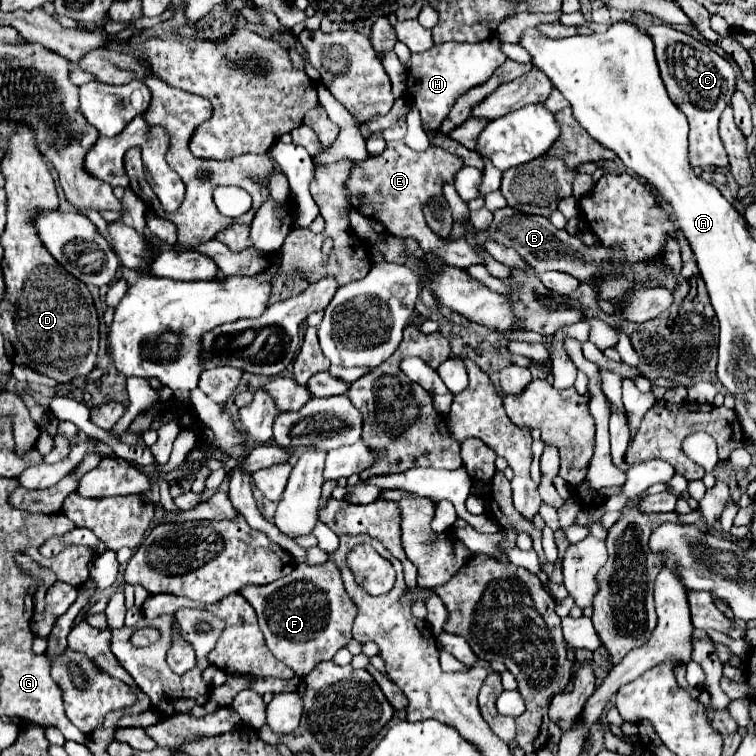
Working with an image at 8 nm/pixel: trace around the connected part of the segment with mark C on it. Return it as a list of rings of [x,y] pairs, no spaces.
[[[651,25],[647,27],[647,33],[655,43],[655,55],[667,93],[689,119],[691,167],[727,167],[729,159],[719,139],[719,117],[731,103],[731,95],[735,89],[735,71],[731,63],[711,51],[705,43],[669,25]]]

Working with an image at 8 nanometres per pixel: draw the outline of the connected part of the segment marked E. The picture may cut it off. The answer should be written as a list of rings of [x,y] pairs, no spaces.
[[[403,141],[387,143],[381,155],[369,155],[361,163],[353,163],[351,175],[345,183],[351,207],[365,217],[379,221],[395,237],[415,237],[423,253],[435,253],[443,263],[467,269],[473,263],[481,263],[465,239],[447,241],[431,231],[423,217],[423,205],[437,195],[443,195],[443,185],[455,183],[455,173],[463,167],[463,159],[451,155],[445,149],[429,147],[419,153],[407,147]]]

